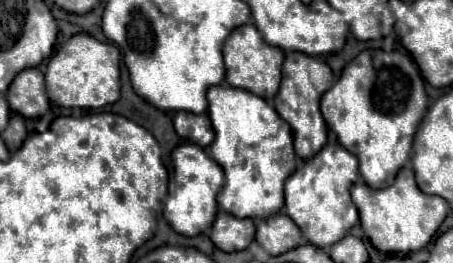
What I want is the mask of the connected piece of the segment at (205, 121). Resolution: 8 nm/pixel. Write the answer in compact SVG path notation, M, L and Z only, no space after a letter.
M179 111L173 119L175 123L175 131L181 139L191 141L199 147L207 147L212 143L215 137L215 131L211 124L211 119L207 114L187 113L187 111Z

